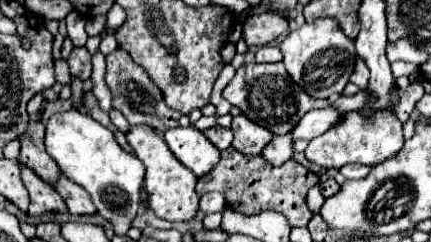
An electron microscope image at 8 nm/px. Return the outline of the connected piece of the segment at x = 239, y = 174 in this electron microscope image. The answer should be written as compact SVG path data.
M228 148L220 152L220 162L206 176L198 178L196 194L204 196L204 192L216 190L222 192L226 204L240 214L254 216L264 210L276 210L288 218L290 226L306 226L310 220L310 210L306 206L306 192L316 182L318 176L294 160L288 160L282 166L270 166L260 156L238 154L238 150Z

